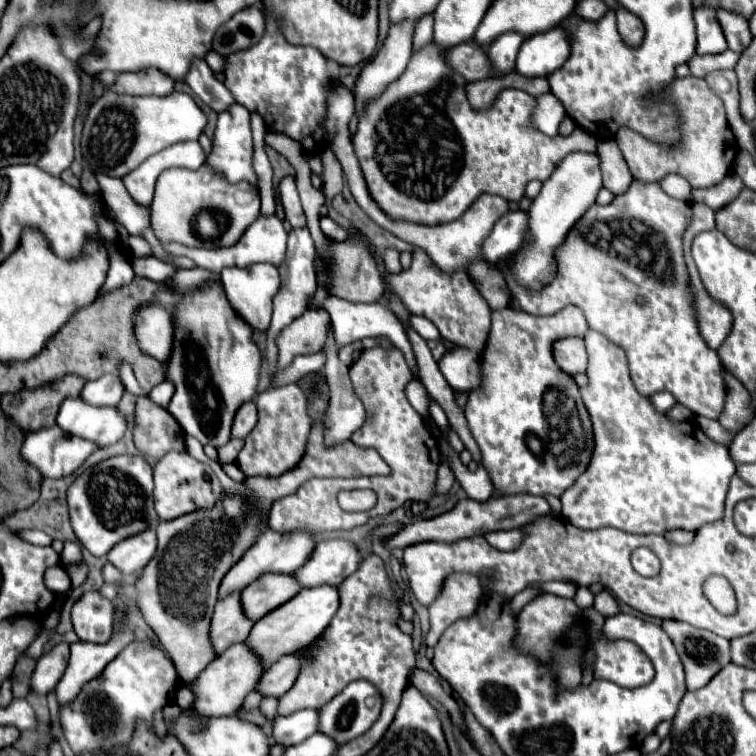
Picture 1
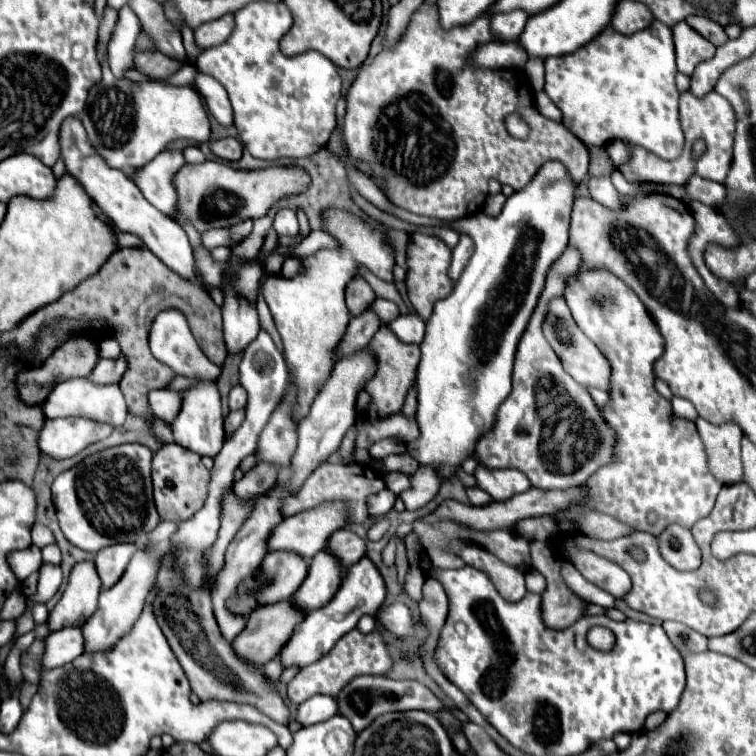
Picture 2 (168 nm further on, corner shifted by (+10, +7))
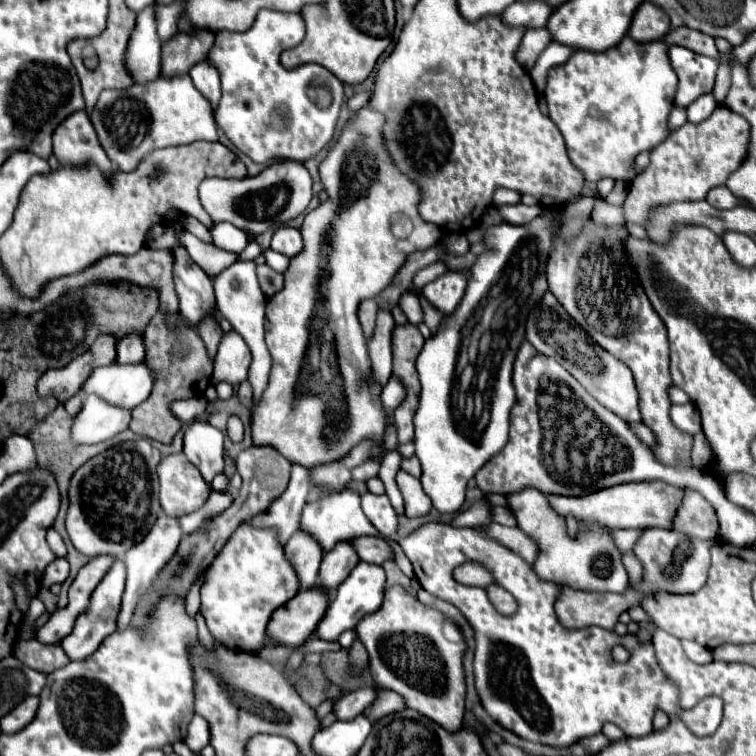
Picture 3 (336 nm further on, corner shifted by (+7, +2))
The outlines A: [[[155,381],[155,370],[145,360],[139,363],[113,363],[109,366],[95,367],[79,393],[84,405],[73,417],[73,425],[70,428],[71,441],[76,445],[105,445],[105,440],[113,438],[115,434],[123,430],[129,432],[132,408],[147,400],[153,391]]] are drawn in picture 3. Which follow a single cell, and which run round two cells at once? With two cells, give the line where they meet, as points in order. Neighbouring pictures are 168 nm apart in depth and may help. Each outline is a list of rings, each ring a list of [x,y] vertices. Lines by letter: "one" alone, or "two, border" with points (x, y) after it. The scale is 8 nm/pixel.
A: two, border (83, 398), (94, 392), (114, 405), (121, 405), (131, 409)

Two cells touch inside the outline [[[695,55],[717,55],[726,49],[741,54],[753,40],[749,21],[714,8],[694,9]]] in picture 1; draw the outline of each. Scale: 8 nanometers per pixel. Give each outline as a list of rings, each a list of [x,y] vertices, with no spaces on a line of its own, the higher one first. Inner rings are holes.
[[[708,7],[694,9],[695,55],[717,55],[728,49],[722,28],[715,19],[716,12]]]
[[[721,9],[717,10],[715,19],[718,21],[719,27],[722,28],[722,35],[730,51],[741,54],[742,51],[749,48],[753,40],[749,21]]]

